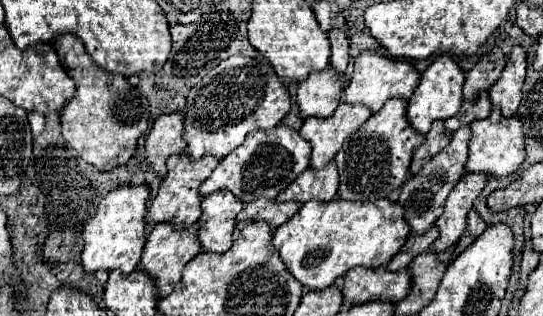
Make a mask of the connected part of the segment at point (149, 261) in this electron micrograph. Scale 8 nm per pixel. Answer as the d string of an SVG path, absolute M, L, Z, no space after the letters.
M156 224L152 228L152 232L148 234L146 246L142 250L142 258L138 268L144 270L148 276L152 276L156 280L156 288L158 288L158 298L166 298L176 282L180 282L180 274L182 268L200 252L200 244L196 242L196 224L184 230L176 230L170 224Z

